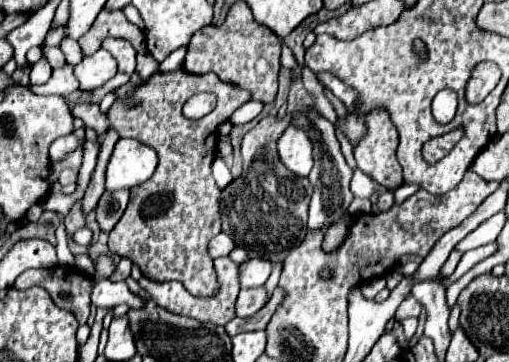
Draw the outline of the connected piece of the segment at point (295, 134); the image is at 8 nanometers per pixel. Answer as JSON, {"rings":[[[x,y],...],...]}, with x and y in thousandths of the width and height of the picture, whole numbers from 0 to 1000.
{"rings":[[[568,348],[544,387],[544,414],[556,459],[576,481],[603,492],[615,459],[615,403],[595,354]]]}

